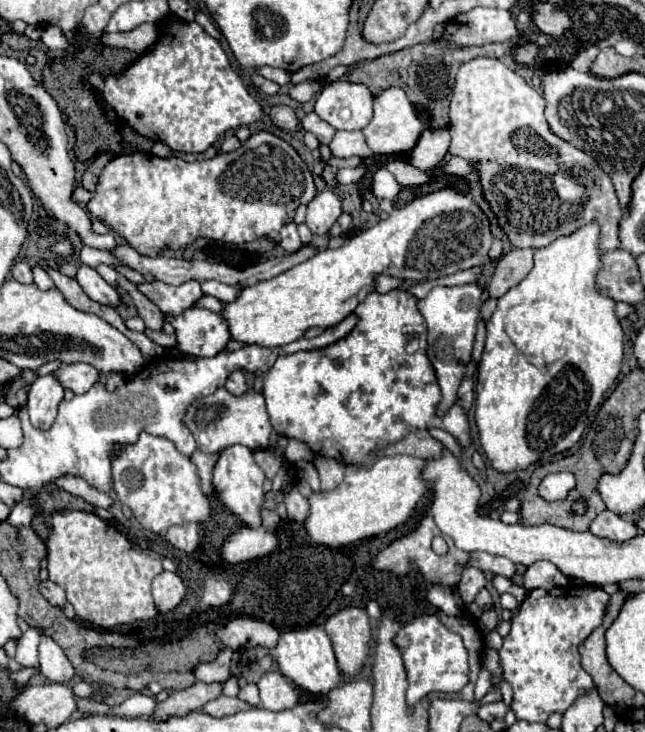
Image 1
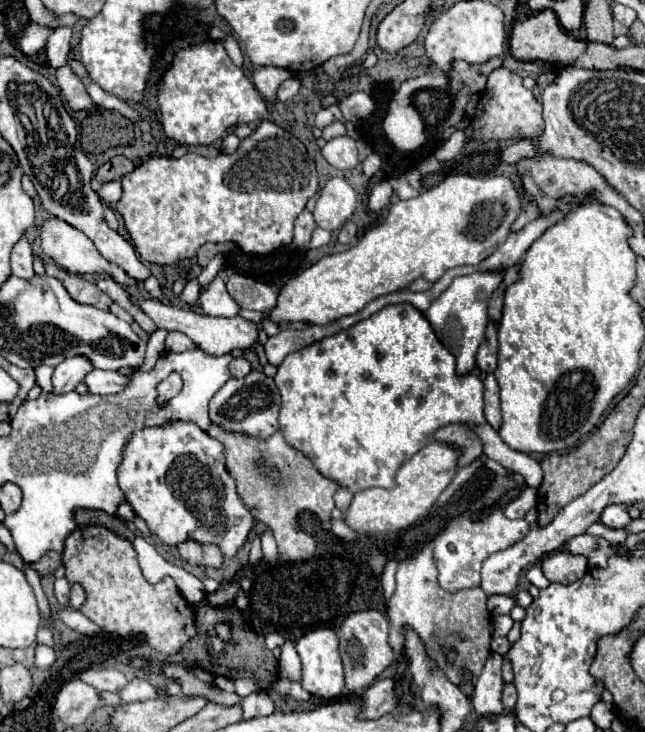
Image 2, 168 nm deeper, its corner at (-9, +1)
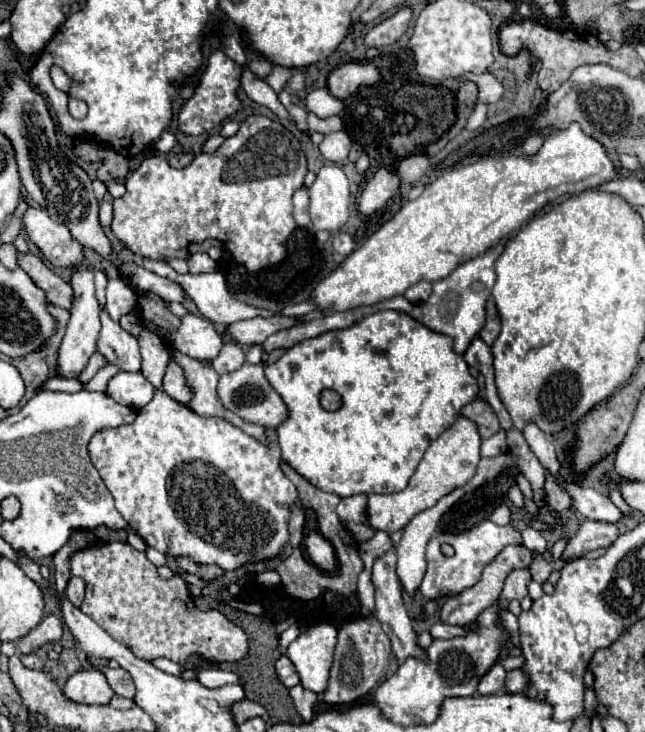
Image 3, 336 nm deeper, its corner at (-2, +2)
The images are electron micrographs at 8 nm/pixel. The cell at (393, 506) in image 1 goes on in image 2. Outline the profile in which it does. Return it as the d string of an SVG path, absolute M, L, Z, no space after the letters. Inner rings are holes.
M430 442L412 458L408 458L396 472L394 488L364 488L354 494L350 506L344 510L344 522L354 532L364 534L390 534L412 526L416 520L428 514L432 504L438 500L442 490L452 482L456 474L458 452L440 442Z

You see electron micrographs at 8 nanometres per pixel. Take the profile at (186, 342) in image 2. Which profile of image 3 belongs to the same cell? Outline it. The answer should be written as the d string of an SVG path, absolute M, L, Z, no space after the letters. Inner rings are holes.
M193 313L181 319L181 327L171 335L171 341L181 353L201 361L215 359L223 347L223 339L213 323Z

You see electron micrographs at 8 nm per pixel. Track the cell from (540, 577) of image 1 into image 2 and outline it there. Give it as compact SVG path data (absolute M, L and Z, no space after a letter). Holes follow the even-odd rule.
M562 550L542 562L542 572L550 582L572 584L588 572L588 566L582 556L572 556L570 552Z

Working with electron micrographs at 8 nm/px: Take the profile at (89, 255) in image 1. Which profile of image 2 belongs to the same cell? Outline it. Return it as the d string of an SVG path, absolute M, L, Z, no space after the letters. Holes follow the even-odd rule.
M156 276L146 278L146 280L144 280L144 288L148 290L148 294L150 294L152 298L160 298L164 304L170 304L170 302L168 302L168 298L162 294L162 288L160 288L160 282L158 282L158 278L156 278Z

